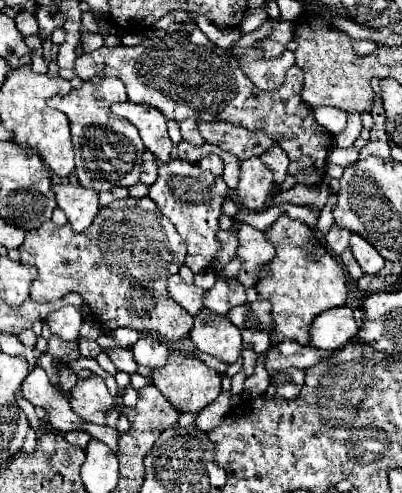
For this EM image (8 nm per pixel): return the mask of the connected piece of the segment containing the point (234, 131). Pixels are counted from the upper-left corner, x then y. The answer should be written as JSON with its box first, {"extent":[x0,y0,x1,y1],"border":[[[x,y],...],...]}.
{"extent":[198,121,278,161],"border":[[[200,121],[198,131],[206,139],[206,143],[218,145],[220,149],[236,155],[240,161],[250,159],[254,155],[260,157],[274,143],[278,143],[272,135],[264,131],[248,131],[242,125],[236,125],[230,121],[224,121],[224,123],[222,121],[214,121],[214,123]]]}

